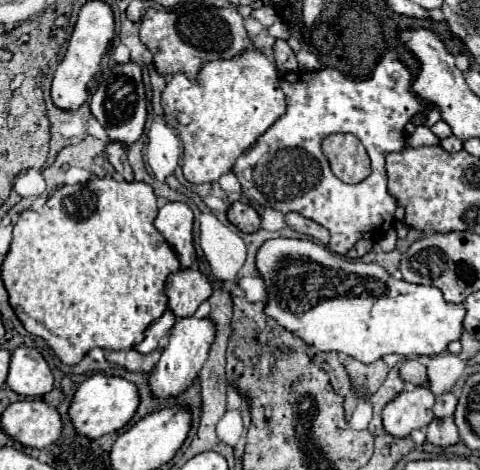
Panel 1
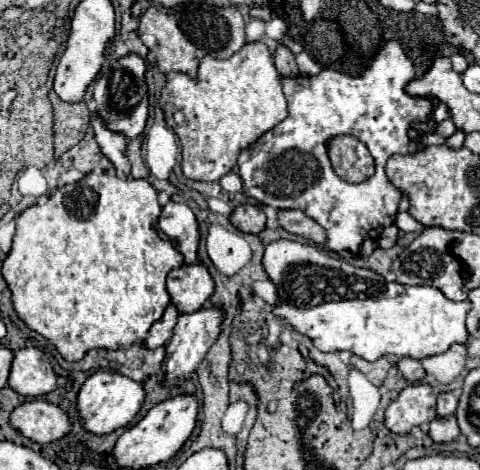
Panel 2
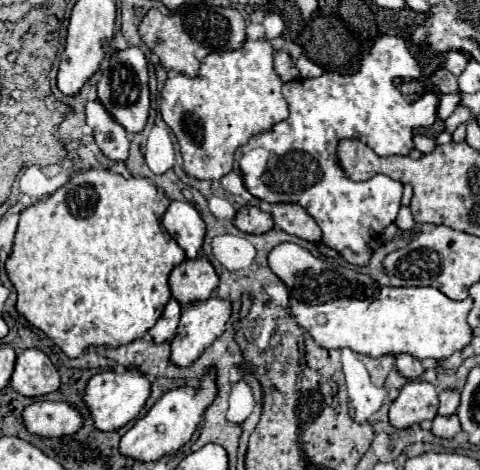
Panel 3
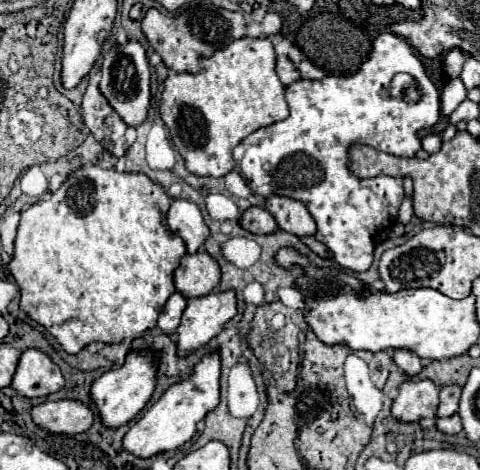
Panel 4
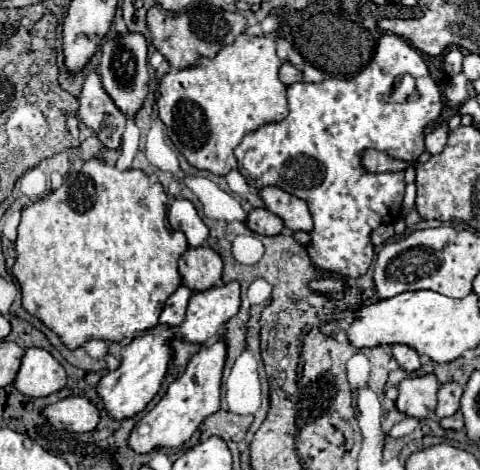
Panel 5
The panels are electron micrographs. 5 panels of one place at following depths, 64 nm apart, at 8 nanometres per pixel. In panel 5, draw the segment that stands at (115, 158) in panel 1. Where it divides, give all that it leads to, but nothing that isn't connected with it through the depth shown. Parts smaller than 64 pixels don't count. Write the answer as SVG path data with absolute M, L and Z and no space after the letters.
M90 72L84 80L80 102L80 118L106 148L118 150L122 142L122 132L126 128L126 116L112 104L112 98L104 92L100 84L100 76Z

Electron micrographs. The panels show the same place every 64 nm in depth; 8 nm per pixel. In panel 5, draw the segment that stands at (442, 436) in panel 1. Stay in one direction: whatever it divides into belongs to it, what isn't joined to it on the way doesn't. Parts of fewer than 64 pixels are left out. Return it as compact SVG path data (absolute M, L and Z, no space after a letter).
M456 412L456 414L450 416L450 418L442 418L442 420L440 420L440 426L442 426L444 430L462 430L462 428L464 428L464 418L460 416L460 412Z

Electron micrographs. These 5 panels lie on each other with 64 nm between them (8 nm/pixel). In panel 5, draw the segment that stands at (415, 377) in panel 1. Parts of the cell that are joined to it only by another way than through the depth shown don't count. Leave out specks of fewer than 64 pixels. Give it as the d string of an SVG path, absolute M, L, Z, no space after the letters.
M394 344L392 346L392 356L396 358L396 362L400 364L400 368L404 368L406 372L416 372L420 368L420 356L416 350L412 350L410 346L402 346L402 344Z

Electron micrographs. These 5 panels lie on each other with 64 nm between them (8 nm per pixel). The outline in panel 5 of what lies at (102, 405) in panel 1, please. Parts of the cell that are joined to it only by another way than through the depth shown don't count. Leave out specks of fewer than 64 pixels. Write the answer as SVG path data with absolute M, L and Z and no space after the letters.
M156 326L148 332L144 332L144 336L134 338L124 350L122 350L122 364L114 370L104 374L104 378L98 382L96 392L104 404L106 414L112 420L126 420L136 416L138 412L142 412L148 402L158 394L160 384L170 368L170 360L172 360L172 350L170 350L170 338L172 338L172 328L164 328L164 326Z

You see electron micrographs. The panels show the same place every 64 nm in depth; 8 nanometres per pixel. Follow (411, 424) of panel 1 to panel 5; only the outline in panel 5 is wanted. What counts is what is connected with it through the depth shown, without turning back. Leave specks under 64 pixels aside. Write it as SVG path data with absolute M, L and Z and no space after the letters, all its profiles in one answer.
M426 374L426 376L416 376L416 378L406 378L398 384L398 398L396 398L396 410L424 420L434 416L436 410L436 392L440 384L436 376Z

